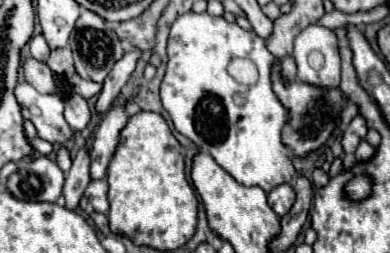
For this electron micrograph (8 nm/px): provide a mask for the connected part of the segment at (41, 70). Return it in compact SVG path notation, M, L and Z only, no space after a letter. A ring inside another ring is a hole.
M33 58L25 60L23 76L41 94L61 94L57 78L53 78L51 68L47 64L43 64L43 62L37 62Z

